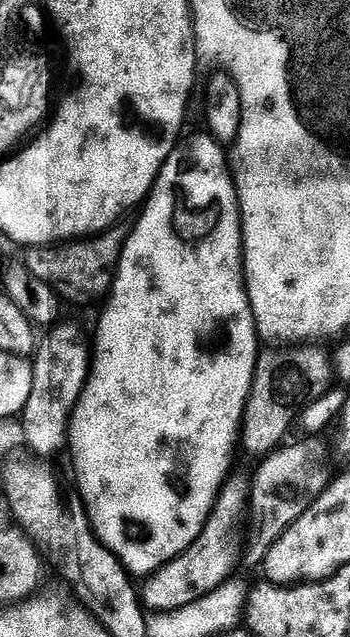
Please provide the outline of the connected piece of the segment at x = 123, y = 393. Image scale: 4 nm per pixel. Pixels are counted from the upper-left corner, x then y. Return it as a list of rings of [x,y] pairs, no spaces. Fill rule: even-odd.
[[[204,136],[204,138],[191,138],[191,139],[189,139],[189,140],[188,140],[188,142],[186,142],[186,140],[183,140],[183,141],[180,141],[180,142],[179,142],[179,143],[178,143],[178,145],[176,145],[176,147],[175,147],[175,151],[174,151],[174,152],[172,152],[172,154],[170,154],[170,156],[168,156],[168,157],[167,157],[167,159],[166,159],[166,160],[165,160],[165,164],[164,164],[164,165],[163,165],[163,167],[162,167],[162,168],[161,168],[161,172],[160,172],[160,173],[159,173],[159,175],[158,175],[158,176],[157,176],[157,180],[156,180],[156,181],[155,181],[155,185],[154,185],[154,186],[152,186],[152,187],[151,187],[151,192],[150,192],[150,195],[149,195],[149,197],[148,197],[148,198],[147,198],[147,199],[146,199],[146,202],[145,202],[145,205],[144,205],[144,206],[143,206],[143,207],[142,207],[142,210],[143,210],[143,209],[144,209],[144,210],[143,210],[143,215],[141,215],[141,216],[140,216],[140,218],[139,218],[139,223],[137,223],[137,224],[136,224],[136,226],[135,226],[135,231],[133,231],[133,232],[132,232],[132,234],[131,234],[131,235],[129,235],[129,236],[128,236],[128,238],[127,238],[127,235],[126,235],[126,238],[125,238],[125,241],[124,241],[124,242],[123,242],[123,243],[122,243],[122,246],[121,246],[121,253],[120,253],[120,256],[119,256],[119,263],[118,263],[118,265],[117,265],[117,273],[116,273],[116,274],[115,274],[115,275],[114,275],[114,278],[113,278],[113,289],[112,289],[112,290],[111,290],[111,291],[110,291],[110,294],[109,294],[109,297],[108,297],[108,298],[107,298],[107,299],[106,299],[106,302],[107,302],[107,301],[108,301],[108,302],[107,302],[107,307],[105,307],[105,308],[104,308],[104,310],[103,310],[103,315],[101,315],[101,316],[100,316],[100,318],[99,318],[99,327],[97,327],[97,328],[96,328],[96,330],[95,330],[95,336],[94,336],[94,332],[93,332],[93,357],[92,357],[92,358],[91,358],[91,359],[90,359],[90,374],[89,374],[89,375],[88,375],[88,377],[87,377],[87,382],[86,382],[86,383],[85,383],[85,384],[84,384],[84,388],[83,388],[83,391],[82,391],[82,392],[81,392],[81,394],[80,394],[80,398],[79,398],[79,399],[78,399],[78,400],[77,400],[77,402],[76,402],[76,406],[75,406],[75,409],[74,409],[74,410],[72,410],[72,412],[71,412],[71,415],[70,415],[70,427],[69,427],[69,443],[70,443],[70,442],[71,442],[71,466],[72,466],[72,468],[73,468],[73,469],[75,469],[75,486],[76,486],[76,487],[75,487],[75,486],[74,486],[74,489],[75,489],[75,490],[76,490],[76,491],[77,491],[77,493],[78,493],[78,495],[79,495],[79,498],[80,498],[80,499],[81,499],[81,500],[82,500],[82,502],[83,502],[83,507],[85,507],[85,508],[86,508],[86,510],[87,510],[87,515],[88,515],[88,516],[89,516],[89,520],[90,520],[90,521],[91,521],[91,527],[93,527],[93,528],[94,528],[94,530],[95,530],[95,535],[97,535],[97,537],[99,537],[99,542],[100,542],[100,543],[101,543],[101,544],[102,544],[102,546],[103,546],[103,547],[104,547],[104,548],[106,548],[106,549],[107,549],[107,550],[108,550],[108,551],[109,551],[109,552],[113,552],[113,553],[114,553],[114,554],[115,554],[115,555],[116,555],[116,556],[117,556],[117,557],[118,557],[118,558],[119,558],[119,562],[120,562],[120,564],[122,564],[122,566],[123,566],[123,567],[124,567],[124,569],[126,569],[126,570],[127,570],[127,573],[129,573],[129,575],[131,575],[131,576],[137,576],[137,574],[145,574],[145,575],[144,575],[144,576],[151,576],[151,575],[153,575],[153,574],[155,574],[155,572],[156,572],[156,571],[158,571],[158,570],[160,570],[160,569],[162,569],[162,568],[163,568],[163,567],[164,567],[164,566],[166,566],[166,564],[167,564],[167,563],[169,563],[169,562],[171,562],[171,561],[173,561],[173,560],[174,560],[174,559],[175,559],[175,558],[176,558],[176,557],[178,557],[178,556],[179,556],[179,555],[180,555],[180,554],[183,554],[183,553],[185,553],[185,552],[186,552],[186,550],[187,550],[187,549],[188,549],[188,548],[190,548],[190,546],[191,546],[191,545],[193,545],[193,543],[194,543],[194,542],[195,542],[195,541],[196,541],[196,540],[197,540],[197,539],[198,539],[198,538],[199,538],[199,534],[200,534],[200,533],[201,533],[201,532],[202,532],[202,530],[203,530],[203,529],[204,529],[204,528],[205,528],[205,527],[206,527],[206,526],[207,526],[207,522],[208,522],[208,518],[209,518],[209,516],[210,516],[210,514],[211,514],[211,510],[212,510],[212,509],[213,509],[213,508],[214,508],[214,504],[215,504],[215,500],[216,500],[216,498],[217,498],[217,497],[218,497],[218,495],[219,495],[219,491],[220,491],[220,490],[222,490],[222,489],[223,489],[223,485],[224,485],[224,483],[225,483],[225,482],[227,482],[227,480],[228,480],[228,478],[229,478],[229,473],[227,473],[227,469],[229,469],[229,468],[230,468],[230,466],[231,466],[231,453],[233,453],[233,452],[234,452],[234,450],[235,450],[235,446],[236,446],[236,450],[237,450],[237,443],[238,443],[238,442],[239,442],[239,441],[240,441],[240,438],[241,438],[241,427],[242,427],[242,424],[243,424],[243,420],[244,420],[244,417],[245,417],[245,415],[246,415],[246,413],[247,413],[247,397],[249,397],[249,396],[250,396],[250,394],[251,394],[251,385],[252,385],[252,384],[253,384],[253,376],[254,376],[254,375],[255,375],[255,365],[256,365],[256,364],[257,364],[257,360],[258,360],[258,359],[259,359],[259,352],[260,352],[260,349],[261,349],[261,343],[259,343],[259,338],[260,338],[260,339],[261,339],[261,331],[260,331],[260,329],[259,329],[259,327],[258,327],[258,326],[256,326],[256,325],[255,325],[255,314],[254,314],[254,312],[253,312],[253,311],[251,311],[251,301],[250,301],[250,300],[249,300],[249,296],[248,296],[248,295],[247,295],[247,284],[246,284],[246,281],[245,281],[245,275],[244,275],[244,273],[243,273],[243,222],[242,222],[242,220],[240,220],[240,219],[239,219],[239,194],[238,194],[238,193],[237,193],[237,191],[235,191],[235,179],[234,179],[234,177],[233,177],[233,174],[232,174],[232,171],[231,171],[231,170],[230,170],[230,169],[229,169],[229,158],[228,158],[228,155],[227,155],[227,158],[226,158],[226,156],[225,156],[225,155],[223,155],[223,150],[224,150],[224,147],[223,147],[223,146],[222,146],[222,145],[220,145],[220,143],[218,143],[218,142],[216,142],[216,141],[215,141],[215,139],[214,139],[214,138],[212,138],[212,137],[210,137],[210,136]]]

